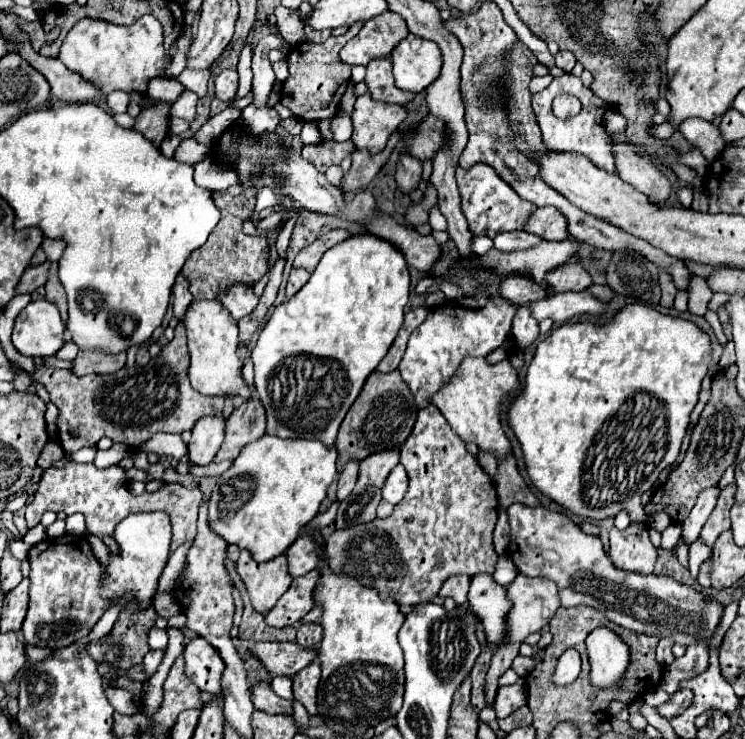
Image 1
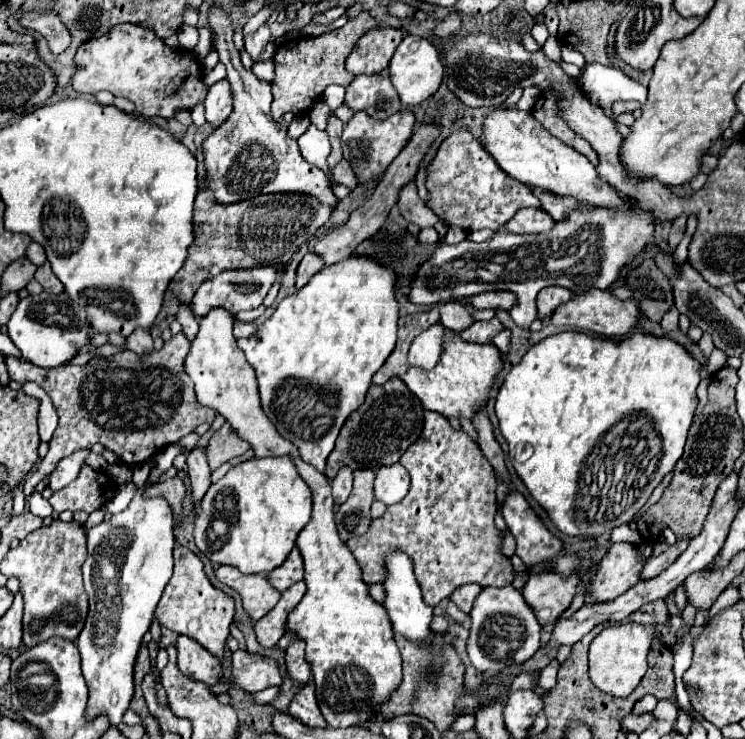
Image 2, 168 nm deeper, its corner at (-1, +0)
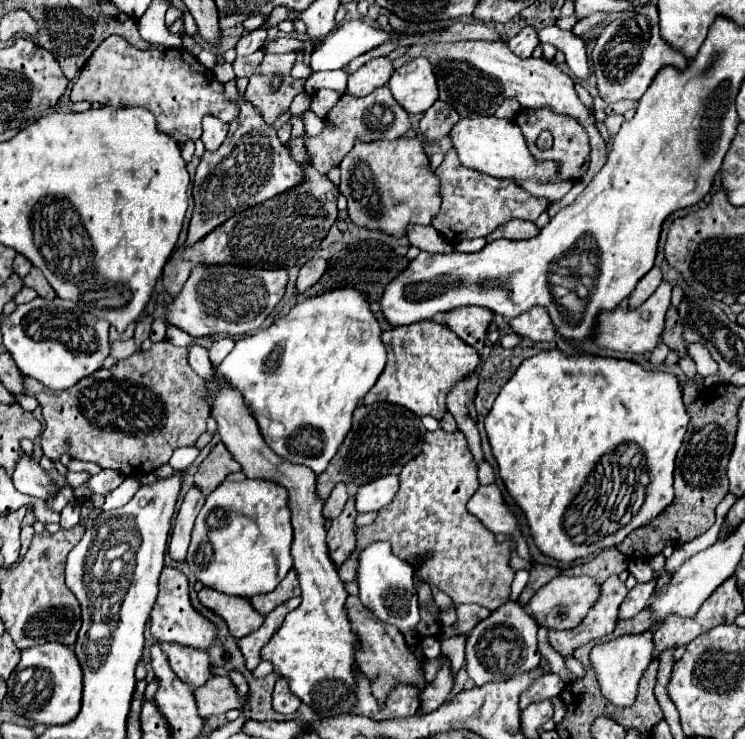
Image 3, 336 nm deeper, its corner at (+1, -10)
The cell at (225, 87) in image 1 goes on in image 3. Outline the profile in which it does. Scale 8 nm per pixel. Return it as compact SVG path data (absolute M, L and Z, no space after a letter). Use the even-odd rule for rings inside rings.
M205 115L203 117L203 135L201 135L205 149L207 151L219 149L219 145L225 141L225 137L227 137L227 123L217 119L215 115Z

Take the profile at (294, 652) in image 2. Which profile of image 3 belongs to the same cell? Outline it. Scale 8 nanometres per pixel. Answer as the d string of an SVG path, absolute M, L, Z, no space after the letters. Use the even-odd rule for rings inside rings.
M279 677L273 691L273 709L287 715L287 713L295 713L299 705L301 701L297 699L297 695L289 691L289 683L285 681L285 677Z

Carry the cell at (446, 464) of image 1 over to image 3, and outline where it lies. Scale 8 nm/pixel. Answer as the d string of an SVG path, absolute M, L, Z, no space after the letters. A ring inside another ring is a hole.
M443 429L427 433L421 453L405 463L405 467L401 469L399 481L401 481L401 491L397 493L397 499L393 499L393 503L389 503L389 507L379 511L375 523L357 529L357 547L349 555L349 559L339 567L339 575L347 583L351 583L351 581L357 583L359 553L375 541L389 541L393 547L393 553L399 559L413 565L415 585L427 583L429 587L437 587L443 593L447 593L455 605L477 603L477 605L483 605L483 607L495 611L497 607L507 603L511 597L511 581L515 577L515 571L511 571L511 567L509 567L511 545L507 541L497 543L495 535L491 531L487 531L475 515L471 515L467 511L467 501L479 489L479 479L477 479L477 463L467 447L465 435L461 431L447 433Z

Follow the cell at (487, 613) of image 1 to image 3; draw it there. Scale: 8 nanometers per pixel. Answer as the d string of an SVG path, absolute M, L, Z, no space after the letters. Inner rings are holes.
M507 601L495 609L487 619L479 621L467 635L465 647L465 669L469 679L481 687L493 681L505 681L513 675L531 671L539 665L541 655L537 651L537 621L519 605L519 601Z

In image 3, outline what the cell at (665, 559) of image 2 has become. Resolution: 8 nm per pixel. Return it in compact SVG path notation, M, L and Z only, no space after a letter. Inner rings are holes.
M653 577L651 581L647 581L647 583L637 583L637 585L627 593L625 601L621 603L621 607L619 607L619 619L631 619L631 617L635 617L645 605L649 605L651 595L653 595L653 591L655 591L655 583L657 583L655 577Z

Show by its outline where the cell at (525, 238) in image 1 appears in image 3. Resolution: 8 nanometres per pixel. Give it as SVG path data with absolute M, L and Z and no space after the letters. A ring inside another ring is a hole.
M471 239L471 241L461 241L455 251L461 251L461 253L475 253L475 251L481 251L485 247L485 239Z

